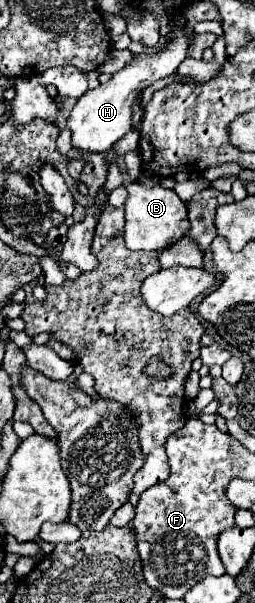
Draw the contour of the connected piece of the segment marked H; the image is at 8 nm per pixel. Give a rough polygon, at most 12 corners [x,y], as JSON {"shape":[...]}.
{"shape":[[186,26],[164,50],[134,54],[86,92],[68,128],[80,150],[108,152],[140,92],[188,56]]}

